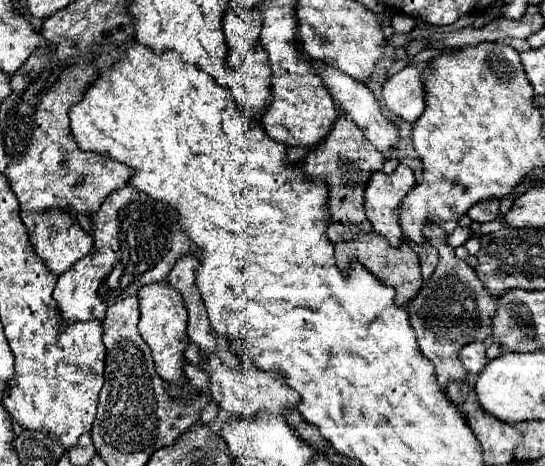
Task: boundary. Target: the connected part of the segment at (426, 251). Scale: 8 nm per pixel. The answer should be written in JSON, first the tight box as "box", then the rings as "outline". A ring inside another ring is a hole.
{"box":[410,242,438,282],"outline":[[[410,242],[410,246],[414,248],[414,252],[418,252],[418,256],[420,256],[420,266],[422,266],[422,278],[424,278],[424,282],[428,282],[428,278],[432,276],[432,272],[434,272],[436,266],[438,266],[438,250],[436,250],[434,246],[430,246],[430,244],[418,246],[418,244]]]}

